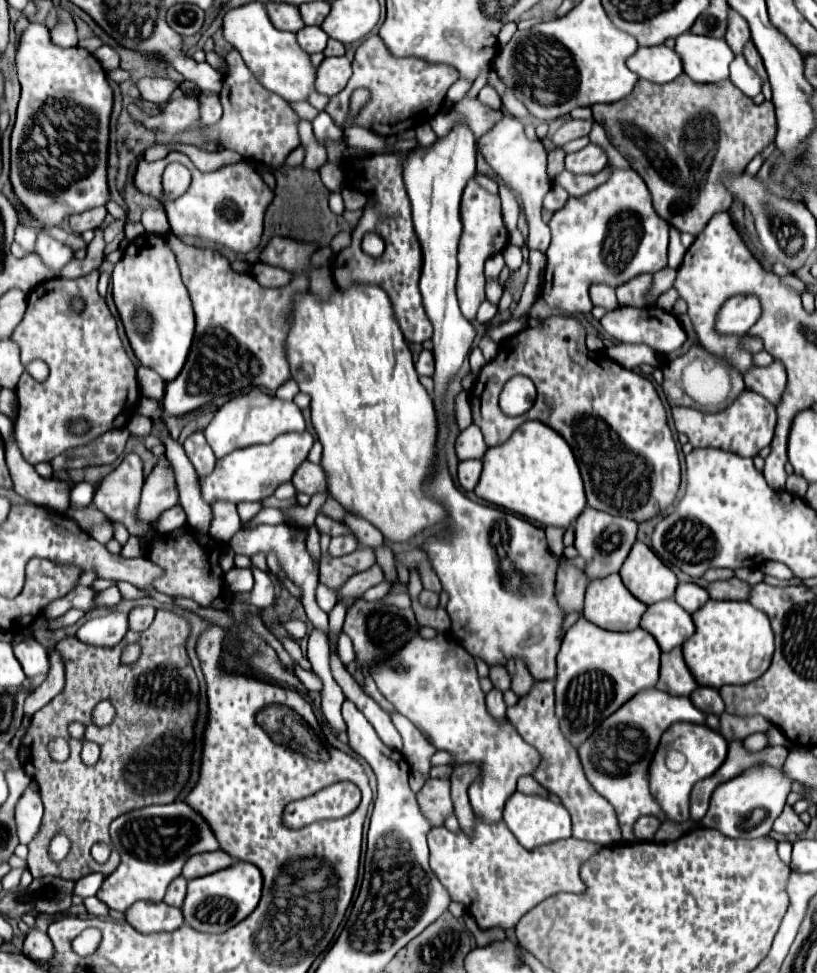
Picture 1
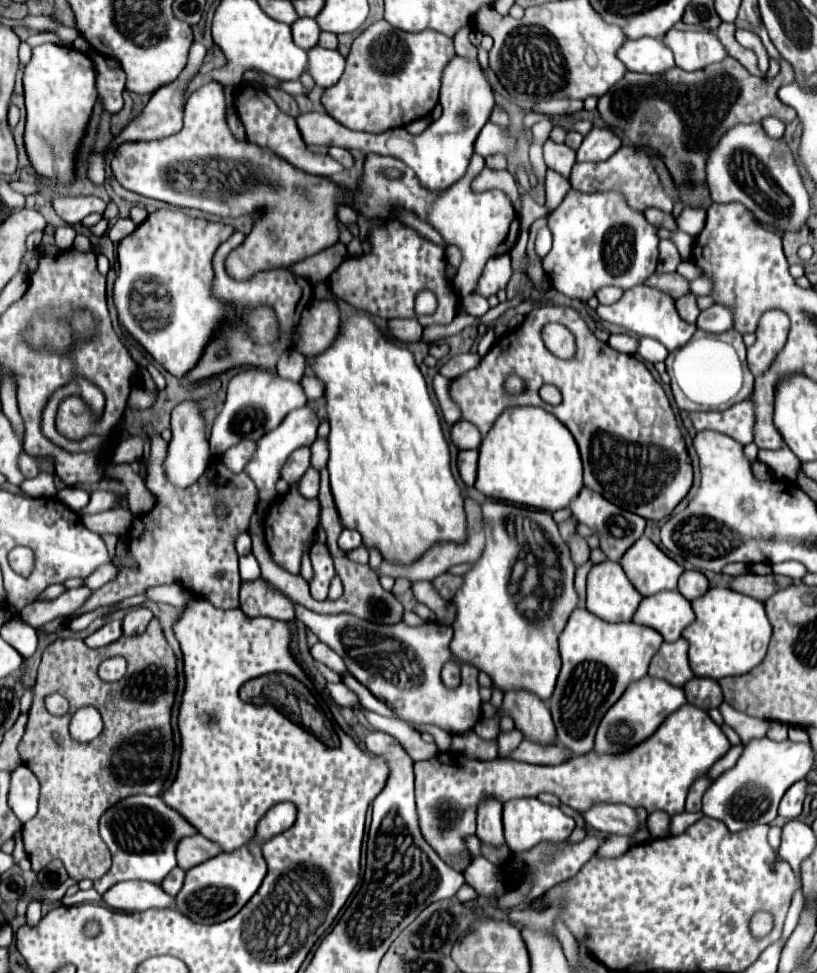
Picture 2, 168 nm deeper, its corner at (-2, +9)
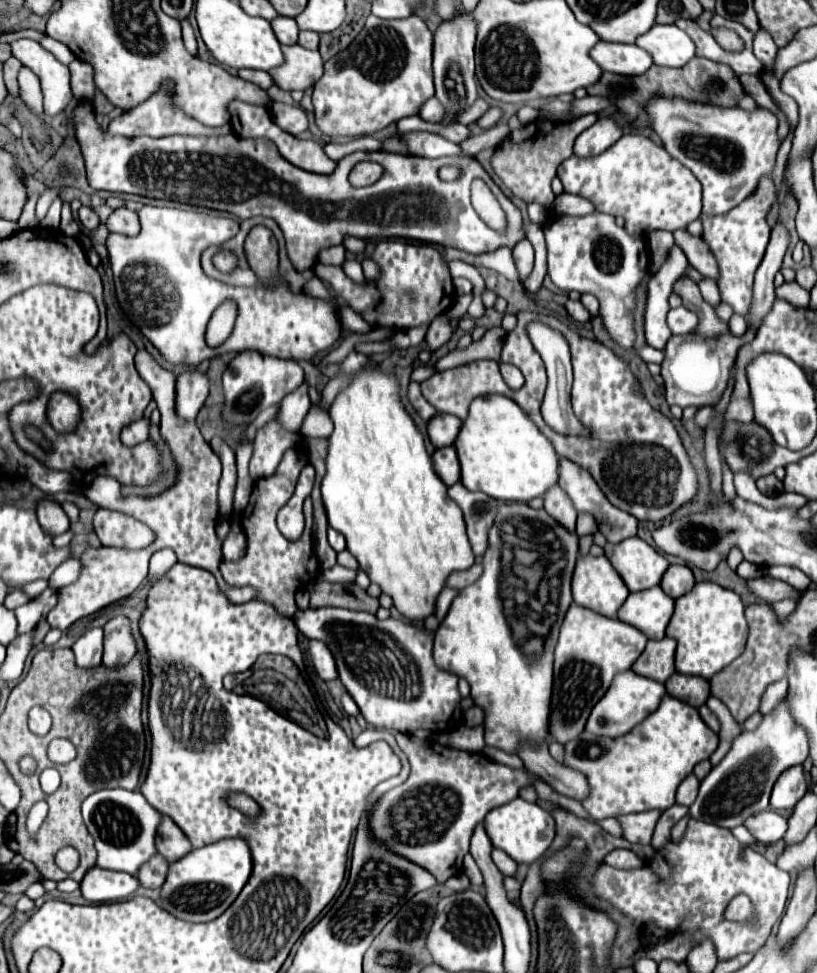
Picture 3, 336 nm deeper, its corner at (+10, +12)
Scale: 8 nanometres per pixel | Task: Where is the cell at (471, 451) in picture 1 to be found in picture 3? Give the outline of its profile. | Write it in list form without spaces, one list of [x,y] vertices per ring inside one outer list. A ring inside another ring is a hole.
[[[436,415],[428,423],[428,437],[434,447],[448,447],[456,441],[462,429],[462,421],[454,415]]]

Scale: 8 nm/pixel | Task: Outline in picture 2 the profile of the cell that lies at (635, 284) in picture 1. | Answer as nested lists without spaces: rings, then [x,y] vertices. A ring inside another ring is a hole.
[[[676,272],[674,274],[652,274],[646,280],[646,284],[668,292],[672,298],[680,298],[680,296],[690,292],[690,282],[686,278],[682,278],[680,274],[676,274]]]

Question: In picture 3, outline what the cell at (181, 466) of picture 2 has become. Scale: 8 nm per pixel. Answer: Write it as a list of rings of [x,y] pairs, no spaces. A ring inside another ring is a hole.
[[[194,369],[176,379],[176,417],[190,423],[196,421],[200,407],[208,397],[208,377]]]

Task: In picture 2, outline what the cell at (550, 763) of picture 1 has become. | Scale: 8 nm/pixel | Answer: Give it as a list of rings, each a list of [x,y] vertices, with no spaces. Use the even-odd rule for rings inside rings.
[[[598,804],[584,814],[586,824],[608,834],[634,834],[642,828],[634,808],[626,804]]]

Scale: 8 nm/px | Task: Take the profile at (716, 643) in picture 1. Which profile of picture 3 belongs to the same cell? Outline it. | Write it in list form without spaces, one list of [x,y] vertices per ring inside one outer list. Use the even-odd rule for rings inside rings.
[[[712,581],[696,583],[694,589],[676,599],[676,611],[666,631],[678,641],[676,671],[682,675],[698,675],[710,679],[742,655],[748,639],[748,623],[744,617],[744,603],[740,595],[720,587]]]

